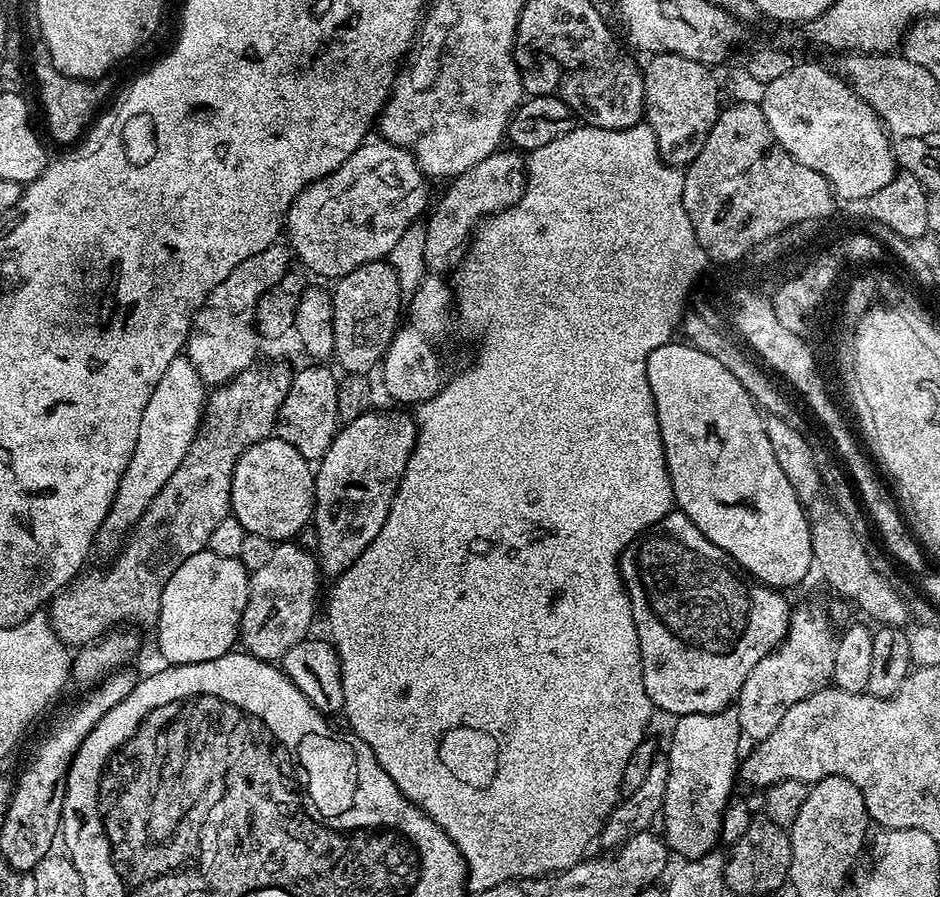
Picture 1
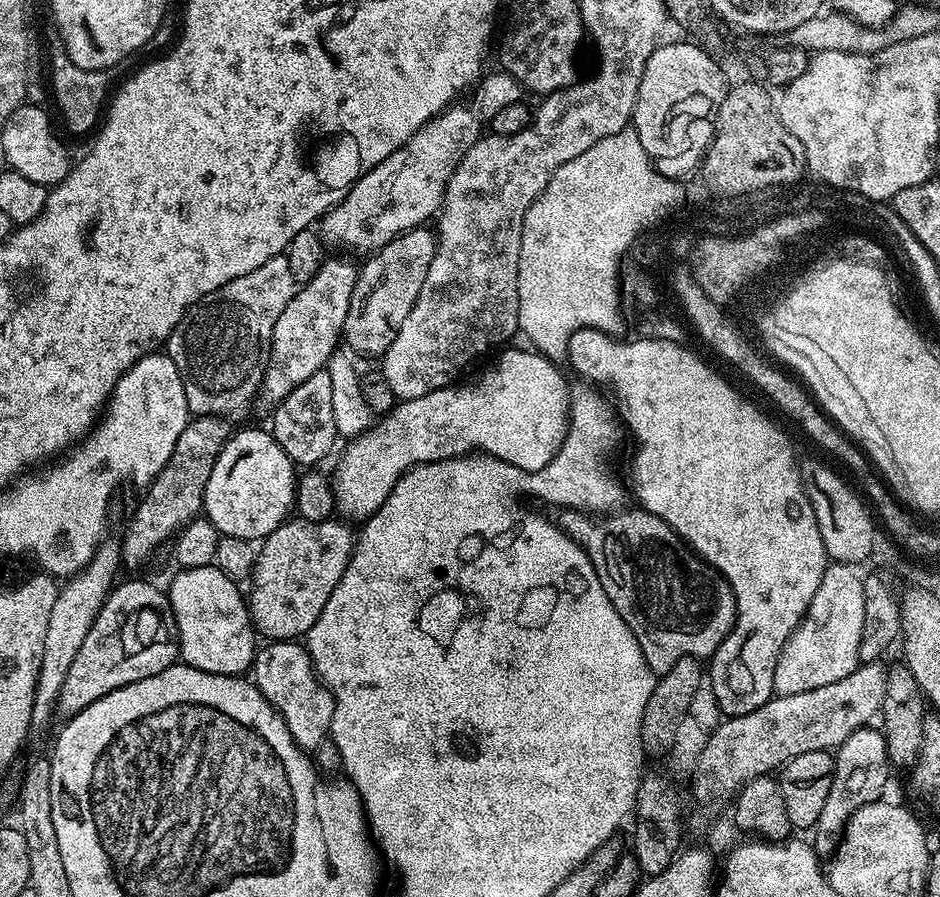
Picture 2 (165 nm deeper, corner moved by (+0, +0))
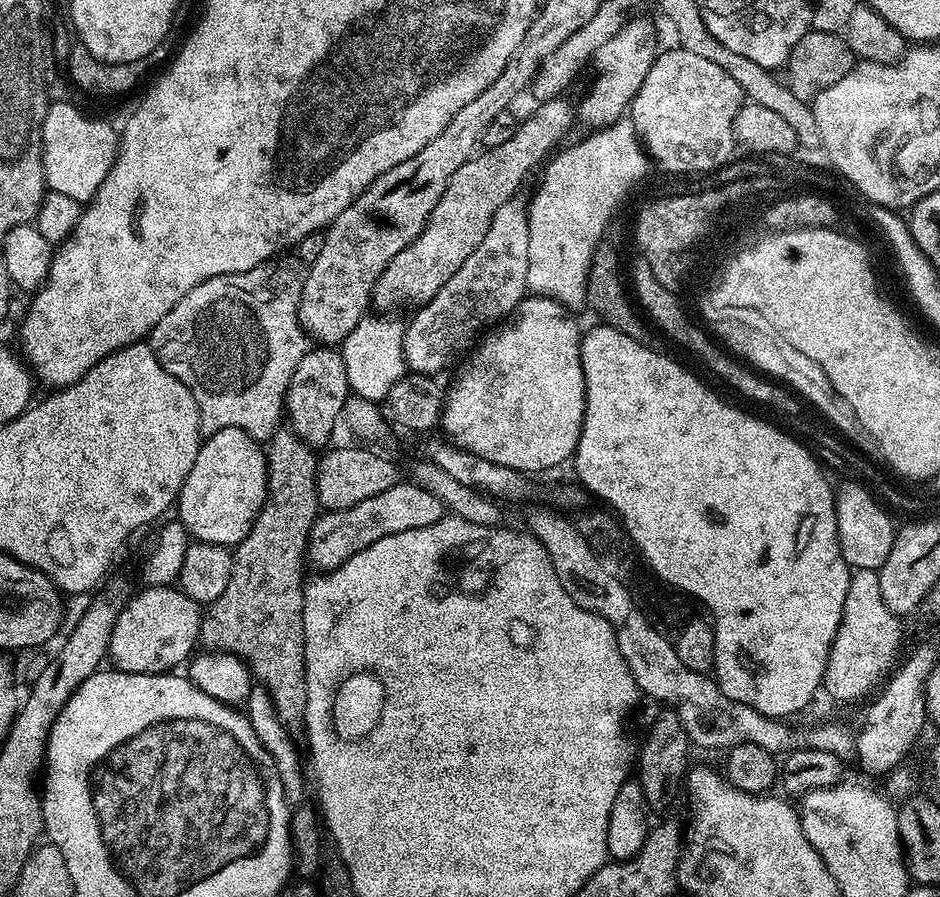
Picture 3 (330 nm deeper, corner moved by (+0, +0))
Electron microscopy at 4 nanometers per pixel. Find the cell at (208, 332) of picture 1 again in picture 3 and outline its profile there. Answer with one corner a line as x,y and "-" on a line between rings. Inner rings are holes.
280,254
245,272
215,276
198,286
194,286
194,290
190,290
190,294
186,294
186,298
182,298
182,302
178,302
178,306
174,306
174,310
170,310
170,314
166,314
166,318
162,318
162,322
158,322
158,326
154,326
154,330
150,334
152,352
158,358
160,365
171,376
178,378
178,382
182,382
182,386
186,386
190,390
190,394
198,406
201,437
213,436
218,430
237,428
238,430
246,430
246,434
253,436
257,442
268,442
271,441
276,429
281,427
282,417
286,412
286,397
290,378
294,374
298,362
302,362
305,352
310,347
306,333
300,326
300,299
302,298
302,286
305,282
306,265
299,255

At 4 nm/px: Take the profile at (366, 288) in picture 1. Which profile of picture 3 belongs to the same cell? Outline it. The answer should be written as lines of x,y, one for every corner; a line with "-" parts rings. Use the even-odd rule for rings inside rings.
557,98
537,103
535,105
536,113
525,124
523,121
517,127
514,138
510,138
510,142
502,142
502,146
494,146
481,151
462,166
458,166
458,170
454,170
454,178
446,186
446,194
442,194
442,198
438,198
438,206
434,206
422,234
418,234
418,238
414,238
414,242
410,242
410,246
406,246
406,250
394,254
394,258
388,263
386,270
382,270
372,291
371,307
377,313
391,313
393,311
391,308
396,308
399,304
423,306
434,298
434,294
438,294
438,290
442,290
442,286
446,286
446,282
460,269
462,262
466,262
466,258
470,258
470,254
474,254
478,242
482,242
482,238
486,238
486,230
490,230
490,222
494,218
494,214
498,214
501,206
519,193
516,191
519,190
524,176
530,175
536,167
539,169
553,155
554,149
557,147
555,144
571,130
572,120
574,124
574,108
573,105
571,108
565,100

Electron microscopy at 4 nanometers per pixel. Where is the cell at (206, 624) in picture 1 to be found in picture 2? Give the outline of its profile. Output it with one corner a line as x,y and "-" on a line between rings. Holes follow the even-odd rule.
215,563
197,568
180,568
173,578
172,585
167,585
168,601
174,610
174,620
180,639
179,659
191,668
206,670
210,674
244,676
251,669
258,651
258,633
246,603
245,593
240,593
241,585
231,580

